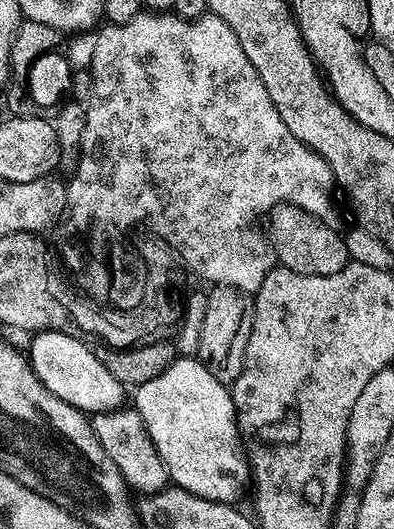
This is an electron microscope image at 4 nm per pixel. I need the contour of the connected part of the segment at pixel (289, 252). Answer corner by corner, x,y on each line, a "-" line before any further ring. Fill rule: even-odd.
282,203
268,216
268,238
274,244
274,258
281,266
301,275
331,275
340,273
351,262
343,232
337,231
325,219
308,213
295,203

